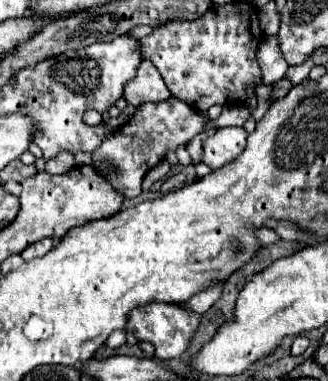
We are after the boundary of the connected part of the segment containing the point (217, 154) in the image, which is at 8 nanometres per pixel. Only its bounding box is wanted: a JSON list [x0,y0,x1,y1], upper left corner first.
[202,128,246,170]

